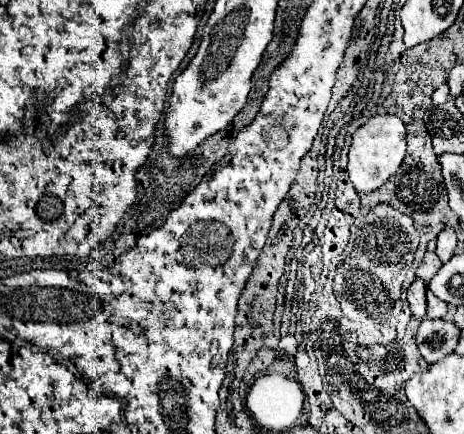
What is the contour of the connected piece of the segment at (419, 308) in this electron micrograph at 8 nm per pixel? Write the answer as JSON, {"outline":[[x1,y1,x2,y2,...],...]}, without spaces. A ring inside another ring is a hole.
{"outline":[[416,279,408,287,408,303,410,303,412,315,424,319,424,315,426,315,426,283,422,279]]}

